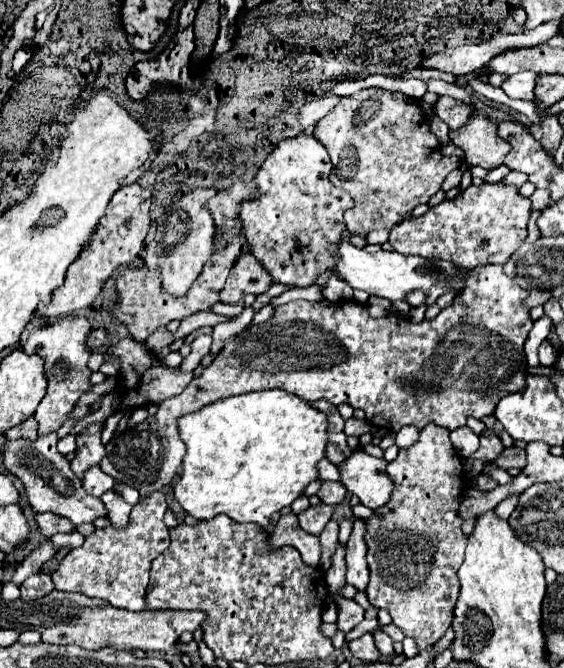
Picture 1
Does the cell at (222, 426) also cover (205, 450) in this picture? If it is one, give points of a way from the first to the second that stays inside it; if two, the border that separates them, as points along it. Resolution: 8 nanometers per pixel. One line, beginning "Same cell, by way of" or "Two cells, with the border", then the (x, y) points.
Same cell, by way of (209, 437)

